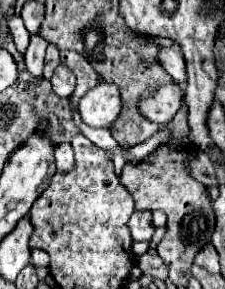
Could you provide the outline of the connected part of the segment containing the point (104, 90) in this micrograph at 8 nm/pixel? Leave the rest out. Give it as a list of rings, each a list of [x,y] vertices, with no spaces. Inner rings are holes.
[[[101,81],[79,99],[79,115],[89,127],[109,127],[117,119],[119,111],[119,89],[107,81]]]

